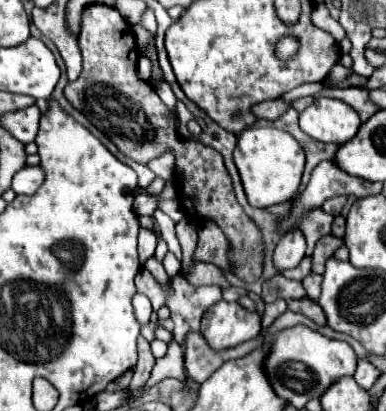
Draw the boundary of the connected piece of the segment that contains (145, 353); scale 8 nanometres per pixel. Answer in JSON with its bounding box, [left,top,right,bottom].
[129,337,155,389]

